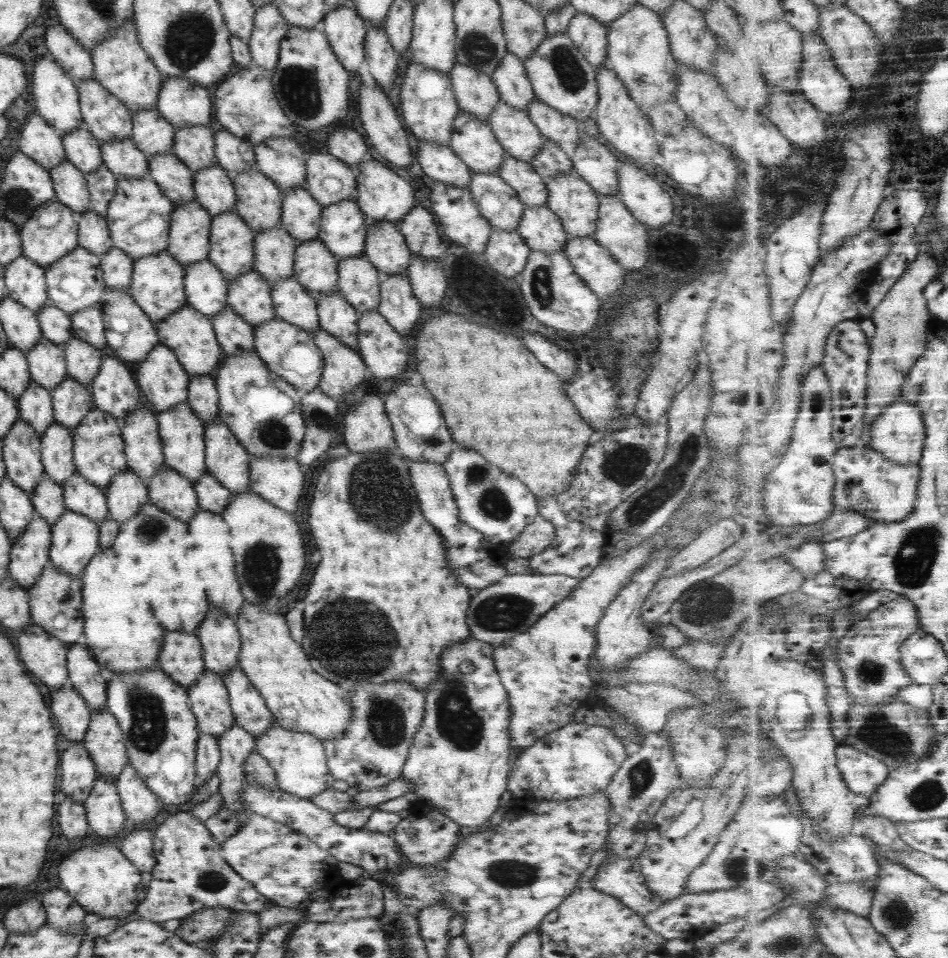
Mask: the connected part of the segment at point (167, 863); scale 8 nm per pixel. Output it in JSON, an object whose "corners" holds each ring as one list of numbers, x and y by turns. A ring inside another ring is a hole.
{"corners":[[177,811,174,814,162,814,152,826,152,849,156,865,150,870,151,879,145,893,140,894,136,909,126,918,98,918,87,912,84,916,85,934,91,938,102,937,113,932,121,924,131,919,141,919,152,923,161,923,176,918,180,920,199,909,221,907,233,911,261,912,266,906,274,904,259,894,246,880,243,880,221,857,219,842,210,837,204,823,191,816,191,811]]}

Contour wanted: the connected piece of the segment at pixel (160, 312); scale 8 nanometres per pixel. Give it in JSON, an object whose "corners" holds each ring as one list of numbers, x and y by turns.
{"corners":[[166,249,160,250,151,256,142,256,137,260,133,260,133,262,131,280,127,290,128,295,152,324,156,324,158,320,163,320,186,304,182,287,184,267,172,256,169,256]]}

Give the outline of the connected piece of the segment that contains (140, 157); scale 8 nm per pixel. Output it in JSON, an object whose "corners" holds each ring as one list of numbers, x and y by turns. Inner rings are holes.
{"corners":[[129,136,101,143,99,152,102,164,117,178,139,179,147,172,147,157,135,148]]}

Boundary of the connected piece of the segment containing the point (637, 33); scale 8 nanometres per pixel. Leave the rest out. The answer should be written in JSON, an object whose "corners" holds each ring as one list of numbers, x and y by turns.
{"corners":[[636,2,617,20,606,26,606,63,620,80,629,98,648,116,650,106,674,98,676,91,676,62,668,47,666,30,660,16]]}

